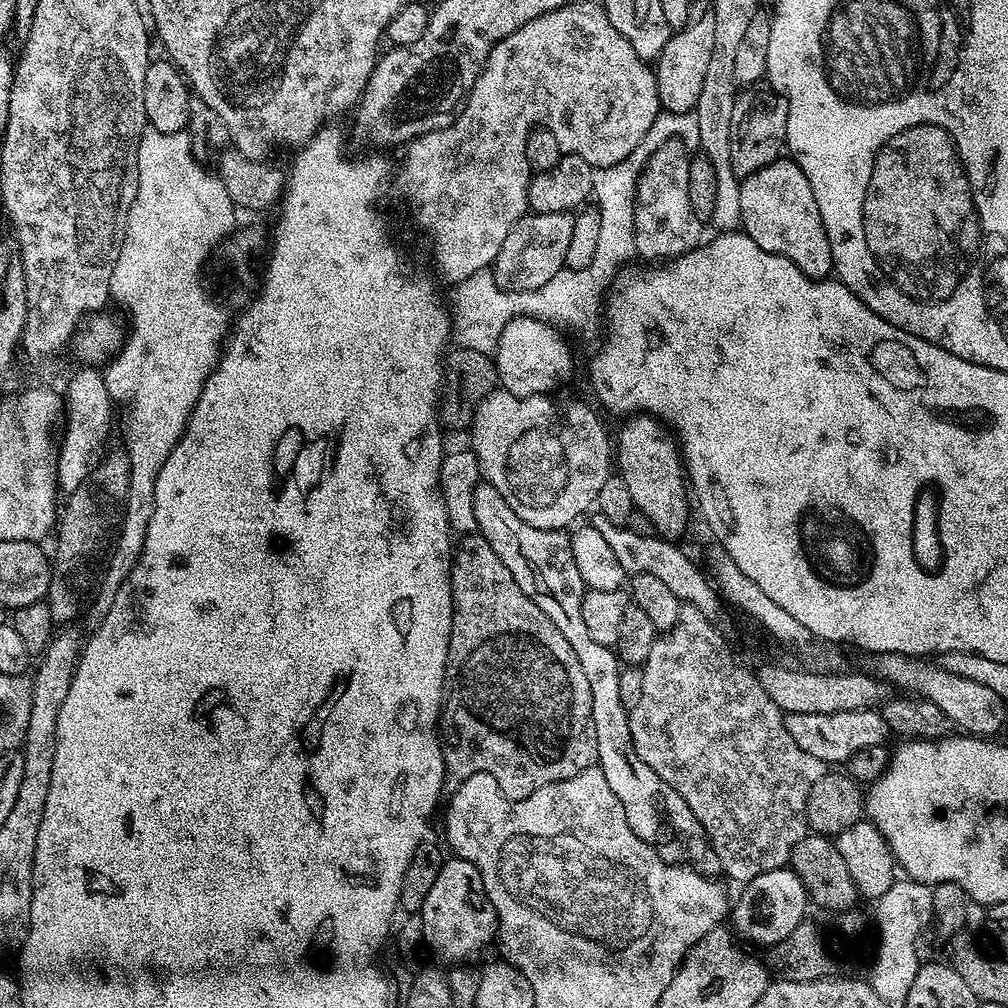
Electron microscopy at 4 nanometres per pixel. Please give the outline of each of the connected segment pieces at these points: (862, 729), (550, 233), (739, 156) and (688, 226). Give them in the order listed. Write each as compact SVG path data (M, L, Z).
M875 708L846 710L829 716L790 712L785 715L784 725L790 738L794 738L794 742L798 742L802 750L806 750L806 754L814 754L814 758L821 760L825 766L843 765L858 750L866 750L870 746L881 746L885 743L884 739L889 739L890 736L886 722Z
M537 212L526 214L506 234L502 250L496 256L496 263L490 271L496 283L506 292L536 292L554 274L565 268L566 252L570 245L570 234L573 233L573 217L566 212Z
M771 87L753 88L756 88L753 92L741 91L736 97L734 106L730 162L733 164L734 174L739 178L754 174L766 165L781 159L788 142L786 138L788 101L779 91Z
M677 138L668 140L654 154L644 161L644 168L636 183L636 252L644 255L650 262L658 262L662 256L675 258L683 256L691 248L701 243L702 222L694 218L690 210L690 152L684 141Z

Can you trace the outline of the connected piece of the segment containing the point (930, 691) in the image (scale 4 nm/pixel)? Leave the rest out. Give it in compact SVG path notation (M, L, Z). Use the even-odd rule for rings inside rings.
M878 652L871 660L870 672L877 680L891 684L893 689L915 694L921 700L934 702L934 706L938 706L938 710L942 710L955 727L956 724L960 727L957 729L961 733L992 738L1004 724L1005 701L1002 697L970 677L950 671L943 663L918 656L903 656L897 652Z

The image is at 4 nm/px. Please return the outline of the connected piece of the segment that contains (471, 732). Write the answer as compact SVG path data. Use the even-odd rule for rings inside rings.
M468 534L464 540L455 545L452 558L452 633L448 643L448 674L444 702L438 721L438 735L444 749L444 770L453 781L459 782L470 778L470 774L485 772L498 778L498 786L505 796L524 800L534 790L547 784L553 784L566 778L574 778L582 774L582 770L593 767L597 763L598 742L594 738L594 722L592 721L592 699L590 698L590 682L586 682L586 674L582 674L582 665L578 662L578 654L570 650L570 642L562 638L562 630L538 610L538 606L514 582L514 574L502 566L502 558L494 554L490 542L479 534Z

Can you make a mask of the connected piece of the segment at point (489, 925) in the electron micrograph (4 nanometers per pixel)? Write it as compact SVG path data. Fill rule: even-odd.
M459 858L445 859L418 915L424 927L423 943L451 962L467 961L467 956L482 951L498 932L494 902L486 894L482 874L473 864Z

